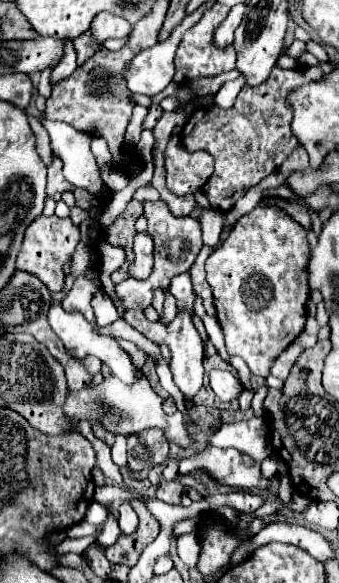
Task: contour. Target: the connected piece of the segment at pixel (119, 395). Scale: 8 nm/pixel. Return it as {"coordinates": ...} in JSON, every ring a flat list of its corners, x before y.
{"coordinates":[[111,375,109,379,103,379,95,387,87,387,87,389,77,391,77,393,69,391,67,399,65,399,65,405,63,405,63,411,67,413,67,417,73,423,79,423,81,419,89,419,91,423,99,421,99,423,103,423,103,427,107,431,121,433,123,437,135,435,135,433,151,429,151,427,157,427,157,429,165,431,169,441,177,441,181,447,189,447,193,441,191,441,191,437,187,435,187,431,183,427,181,413,177,411,177,415,167,415,161,409,161,403,163,403,163,399,151,389,145,375,139,375,139,379,135,379,135,383,131,383,131,385,119,381,115,375]]}

